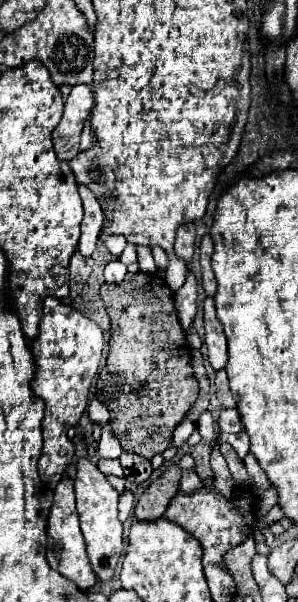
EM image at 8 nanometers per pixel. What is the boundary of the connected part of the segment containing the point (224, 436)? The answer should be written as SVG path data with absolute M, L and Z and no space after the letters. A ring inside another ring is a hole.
M240 431L240 433L220 433L220 441L222 443L230 443L234 447L234 451L238 453L240 459L246 457L248 453L248 447L250 447L250 439L248 439L248 433L246 431Z

